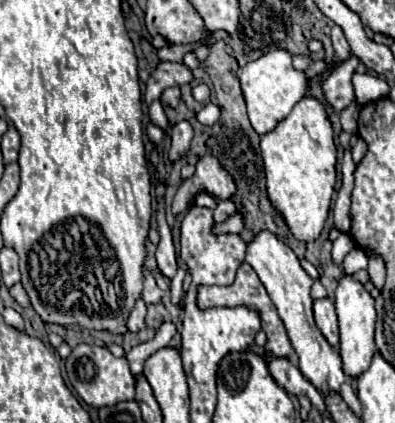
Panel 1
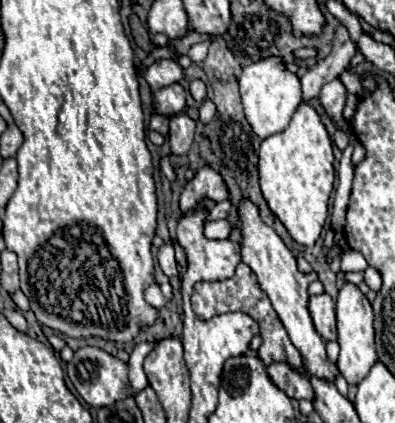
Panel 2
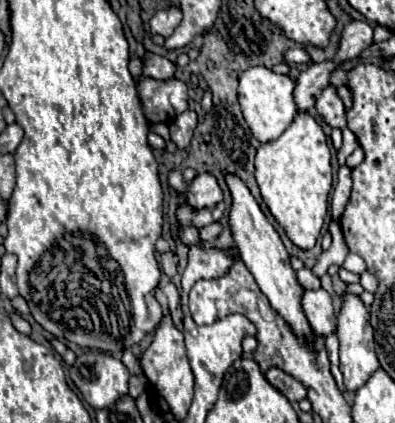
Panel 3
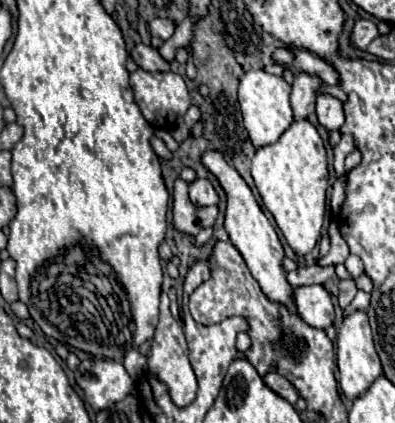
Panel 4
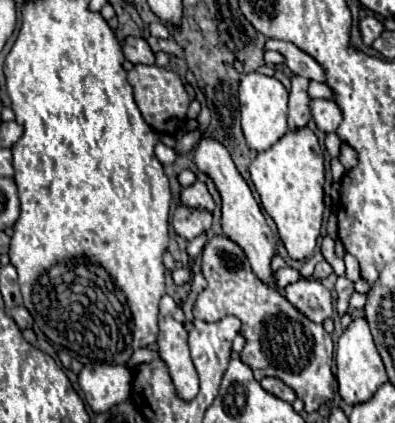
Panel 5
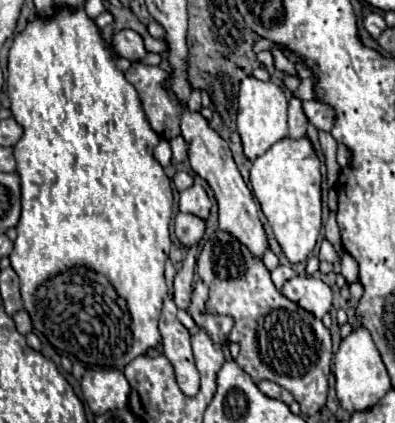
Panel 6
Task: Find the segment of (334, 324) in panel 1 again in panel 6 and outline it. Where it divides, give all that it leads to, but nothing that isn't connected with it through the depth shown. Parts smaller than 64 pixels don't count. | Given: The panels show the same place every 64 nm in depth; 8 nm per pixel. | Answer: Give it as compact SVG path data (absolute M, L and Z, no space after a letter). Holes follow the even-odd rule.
M294 276L284 284L282 294L316 318L322 318L332 308L332 290L320 278Z

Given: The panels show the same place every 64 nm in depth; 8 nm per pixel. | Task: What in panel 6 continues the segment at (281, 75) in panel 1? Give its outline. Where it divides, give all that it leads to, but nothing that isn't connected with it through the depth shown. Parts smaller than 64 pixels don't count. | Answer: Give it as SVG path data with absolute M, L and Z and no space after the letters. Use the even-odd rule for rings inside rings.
M254 76L244 78L238 94L238 132L244 144L246 158L254 160L262 156L272 144L288 136L286 110L288 110L288 100L280 86L276 86L274 82L256 80Z

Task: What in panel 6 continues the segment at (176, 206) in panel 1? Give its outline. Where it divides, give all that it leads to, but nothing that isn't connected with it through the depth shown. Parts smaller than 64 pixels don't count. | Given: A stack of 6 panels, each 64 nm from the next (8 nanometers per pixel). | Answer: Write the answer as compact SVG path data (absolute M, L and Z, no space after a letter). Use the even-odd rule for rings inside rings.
M194 184L188 190L180 192L180 210L182 212L190 212L200 218L208 218L210 206L212 206L212 202L200 184Z

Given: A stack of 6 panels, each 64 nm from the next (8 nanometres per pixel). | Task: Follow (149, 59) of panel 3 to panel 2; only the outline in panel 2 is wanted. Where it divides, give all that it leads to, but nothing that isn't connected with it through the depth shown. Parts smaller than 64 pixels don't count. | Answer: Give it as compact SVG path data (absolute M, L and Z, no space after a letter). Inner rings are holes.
M156 60L146 72L144 78L150 86L150 92L158 92L164 86L180 82L184 78L184 70L176 60Z

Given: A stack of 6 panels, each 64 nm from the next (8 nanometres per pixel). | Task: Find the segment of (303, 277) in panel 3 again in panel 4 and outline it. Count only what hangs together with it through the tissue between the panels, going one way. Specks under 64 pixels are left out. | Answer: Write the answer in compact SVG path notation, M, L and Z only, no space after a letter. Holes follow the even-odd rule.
M304 266L304 268L298 268L294 272L288 274L288 282L298 288L298 286L304 286L304 284L324 284L328 279L335 275L335 266Z

